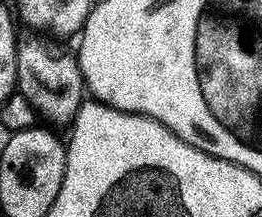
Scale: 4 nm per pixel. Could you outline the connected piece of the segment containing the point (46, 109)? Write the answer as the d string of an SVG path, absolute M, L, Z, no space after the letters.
M45 36L22 37L17 44L18 76L16 93L27 96L27 104L35 108L35 112L50 127L68 127L79 112L81 103L86 101L87 87L85 77L81 74L81 63L72 53L52 46Z

